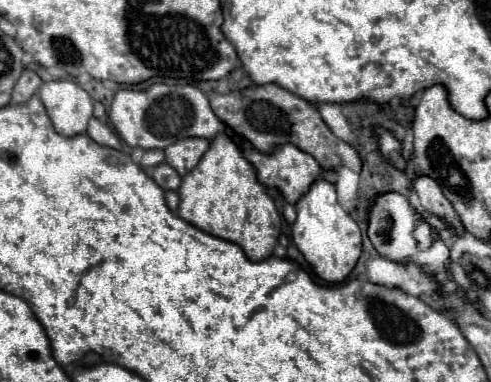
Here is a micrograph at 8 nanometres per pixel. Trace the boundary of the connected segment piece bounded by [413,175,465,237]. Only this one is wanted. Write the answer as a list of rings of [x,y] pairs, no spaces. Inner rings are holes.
[[[417,175],[413,179],[413,189],[417,191],[417,195],[427,211],[431,211],[439,219],[447,221],[455,229],[457,235],[461,235],[461,237],[465,235],[465,229],[463,229],[453,205],[445,199],[445,195],[435,179],[429,179],[429,175]]]

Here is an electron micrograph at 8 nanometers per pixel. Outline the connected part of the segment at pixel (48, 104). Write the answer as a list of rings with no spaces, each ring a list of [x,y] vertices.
[[[47,81],[39,87],[39,99],[49,111],[57,133],[79,135],[87,131],[87,123],[93,115],[93,99],[75,81]]]

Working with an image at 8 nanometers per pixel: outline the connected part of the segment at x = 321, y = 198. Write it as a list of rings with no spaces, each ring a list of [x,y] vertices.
[[[325,179],[313,181],[309,191],[295,203],[295,209],[297,209],[297,219],[293,223],[295,245],[321,279],[329,283],[343,281],[353,271],[361,255],[361,231],[359,225],[351,219],[351,215],[339,205],[335,187]]]

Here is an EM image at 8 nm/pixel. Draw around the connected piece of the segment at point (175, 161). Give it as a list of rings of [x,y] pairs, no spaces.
[[[187,137],[165,149],[165,161],[171,167],[175,167],[179,175],[185,175],[199,163],[199,159],[207,149],[209,149],[209,139]]]

